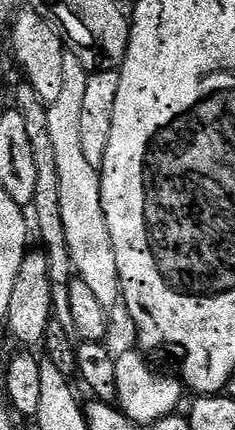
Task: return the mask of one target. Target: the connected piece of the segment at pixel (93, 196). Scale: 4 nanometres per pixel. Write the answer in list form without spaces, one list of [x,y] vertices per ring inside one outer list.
[[[66,51],[63,58],[63,91],[53,104],[48,105],[47,127],[51,133],[51,143],[55,146],[55,167],[59,170],[59,210],[63,210],[63,230],[67,234],[67,250],[71,254],[73,271],[87,287],[96,294],[100,305],[110,310],[122,303],[119,270],[115,266],[115,246],[111,246],[111,230],[107,230],[107,218],[103,214],[103,198],[101,197],[101,173],[91,166],[83,154],[81,144],[81,114],[83,97],[87,91],[87,78],[91,73],[84,68],[75,54]]]

